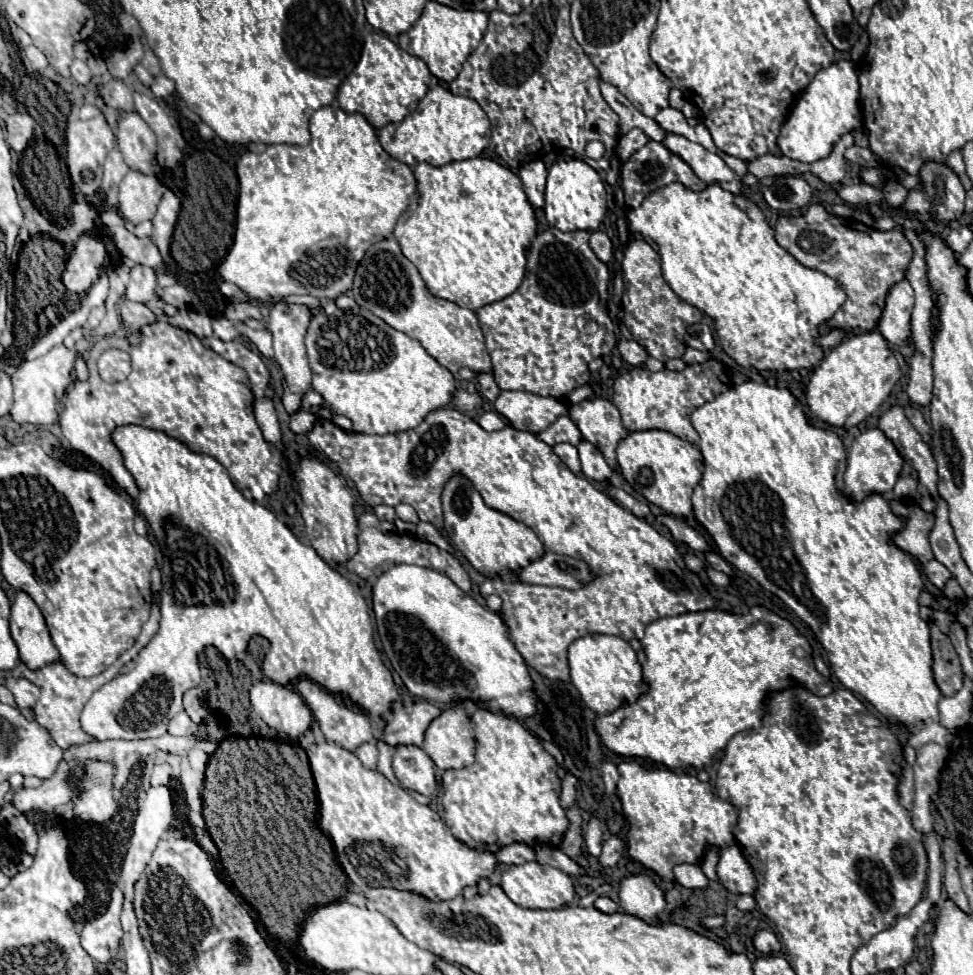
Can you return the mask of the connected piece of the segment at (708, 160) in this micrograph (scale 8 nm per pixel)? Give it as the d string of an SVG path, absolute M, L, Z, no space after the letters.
M666 134L662 144L672 154L680 156L694 170L694 174L706 184L720 184L724 190L732 194L740 194L742 190L740 176L734 170L730 170L720 156L708 152L704 146L690 142L678 134Z

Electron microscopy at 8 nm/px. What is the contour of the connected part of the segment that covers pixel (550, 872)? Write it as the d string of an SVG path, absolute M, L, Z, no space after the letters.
M524 862L520 866L508 866L508 870L502 874L500 886L506 892L506 896L522 908L554 910L554 908L560 908L574 900L572 878L554 866L546 866L546 864L538 864L538 862Z

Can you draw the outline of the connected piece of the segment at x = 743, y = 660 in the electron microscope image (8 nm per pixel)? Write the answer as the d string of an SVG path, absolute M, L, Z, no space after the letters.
M752 608L748 614L728 614L728 612L720 612L720 610L704 610L704 612L688 612L688 614L674 616L674 618L658 618L654 622L650 622L650 626L646 628L640 644L642 644L642 648L638 652L638 662L642 666L642 682L648 686L648 690L644 694L640 694L636 702L622 702L622 706L616 708L614 712L598 714L592 724L598 732L598 736L600 736L602 748L606 748L608 752L614 752L616 756L624 756L624 758L632 758L632 756L648 758L656 764L662 764L662 766L670 768L670 770L688 768L688 766L694 766L694 768L708 766L712 762L712 758L728 744L728 740L734 734L758 728L762 724L762 716L766 712L762 700L768 696L768 692L786 688L792 682L792 678L794 678L794 682L804 684L808 690L812 690L818 696L826 696L833 691L831 680L822 676L822 674L818 674L818 670L814 666L813 653L808 640L792 624L788 624L786 620L770 614L764 608Z

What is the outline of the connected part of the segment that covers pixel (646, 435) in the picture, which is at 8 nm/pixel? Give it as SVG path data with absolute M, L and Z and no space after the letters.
M664 430L630 432L618 444L616 460L624 480L644 500L674 516L688 516L692 512L692 488L698 484L704 468L702 454L694 444Z

